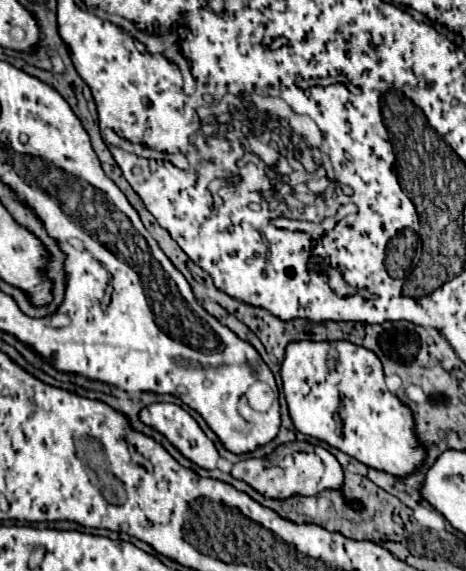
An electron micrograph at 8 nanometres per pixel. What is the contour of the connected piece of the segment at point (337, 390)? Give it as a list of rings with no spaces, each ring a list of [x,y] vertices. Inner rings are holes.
[[[292,342],[286,348],[286,358],[282,362],[282,386],[284,386],[286,400],[290,400],[290,418],[298,432],[312,436],[316,440],[328,442],[330,446],[346,452],[348,456],[356,458],[368,468],[382,470],[390,476],[406,478],[412,472],[416,472],[426,460],[424,446],[420,446],[420,438],[416,438],[412,410],[386,388],[382,364],[376,358],[376,354],[372,354],[372,350],[364,346],[324,346],[322,342]],[[330,354],[336,354],[340,362],[334,372],[328,372],[326,368],[326,360]],[[336,410],[340,410],[342,422],[344,422],[342,436],[338,436],[338,430],[336,430],[336,420],[334,420]]]

